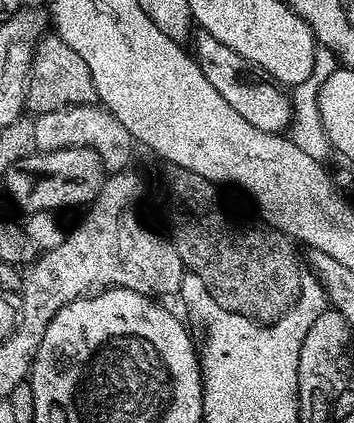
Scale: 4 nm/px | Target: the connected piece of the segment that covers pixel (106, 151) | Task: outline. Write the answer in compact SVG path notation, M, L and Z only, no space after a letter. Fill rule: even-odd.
M89 104L87 106L63 106L60 110L51 110L39 115L35 119L36 149L65 150L75 146L85 146L93 150L105 171L119 172L129 165L132 158L134 139L130 132L126 132L126 124L122 124L103 105Z

